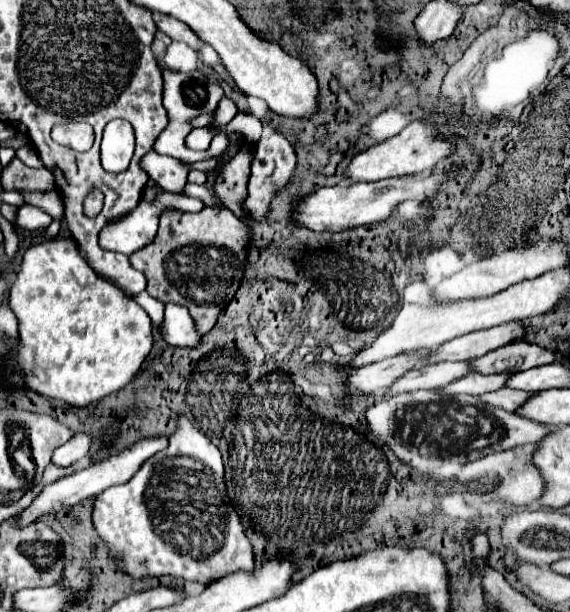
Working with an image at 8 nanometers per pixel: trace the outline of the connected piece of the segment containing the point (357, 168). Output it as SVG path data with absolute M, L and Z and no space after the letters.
M414 121L408 127L404 127L398 135L390 137L388 141L374 145L362 153L358 153L348 169L344 171L344 179L348 183L372 183L372 181L382 181L390 177L406 177L406 175L416 175L416 173L428 173L432 171L438 163L442 163L454 147L446 143L432 125L426 125L422 121Z

